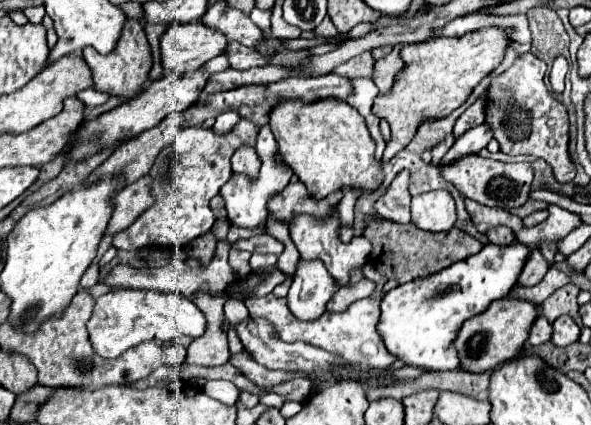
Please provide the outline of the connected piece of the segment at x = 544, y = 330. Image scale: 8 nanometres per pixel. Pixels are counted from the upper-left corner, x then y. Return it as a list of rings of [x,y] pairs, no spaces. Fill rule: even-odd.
[[[540,315],[540,317],[534,321],[532,329],[530,329],[530,339],[528,339],[528,343],[530,343],[532,347],[542,345],[542,343],[550,341],[550,335],[552,335],[552,325],[546,321],[544,315]]]

